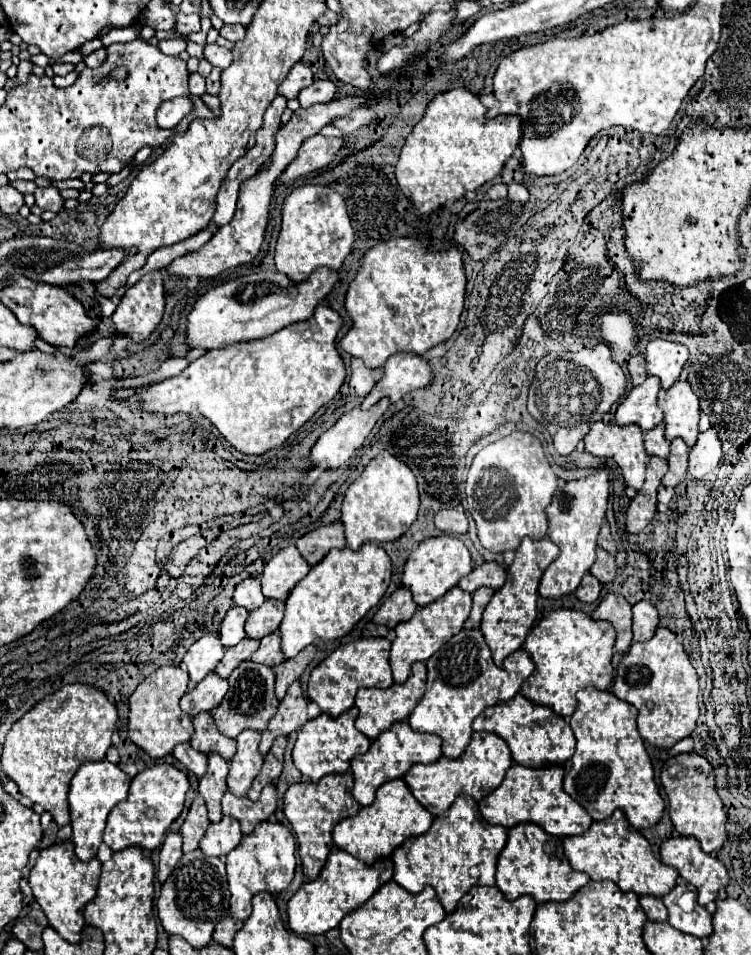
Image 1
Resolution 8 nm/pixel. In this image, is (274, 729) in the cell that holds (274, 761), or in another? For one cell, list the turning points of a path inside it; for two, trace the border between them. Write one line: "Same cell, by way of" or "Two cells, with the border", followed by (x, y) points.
Two cells, with the border (263, 756), (266, 756), (270, 752), (270, 749), (272, 748), (274, 741), (279, 736), (286, 736)

